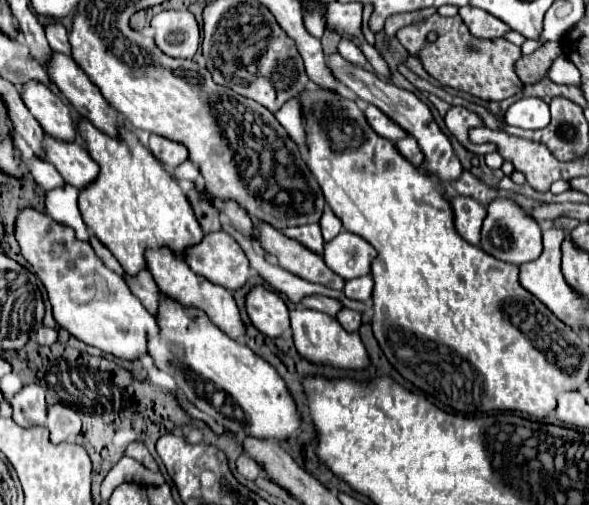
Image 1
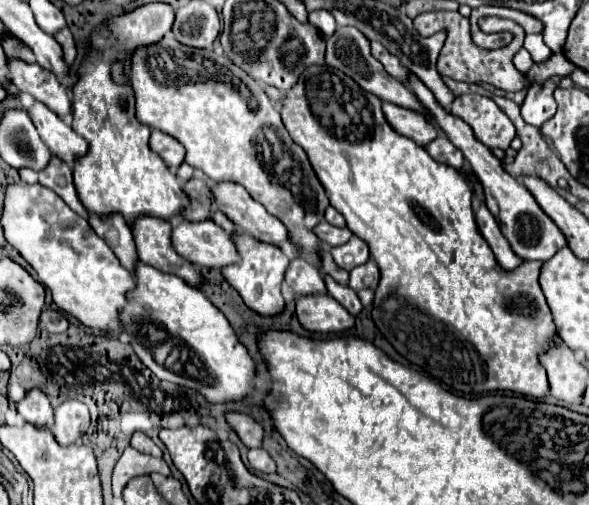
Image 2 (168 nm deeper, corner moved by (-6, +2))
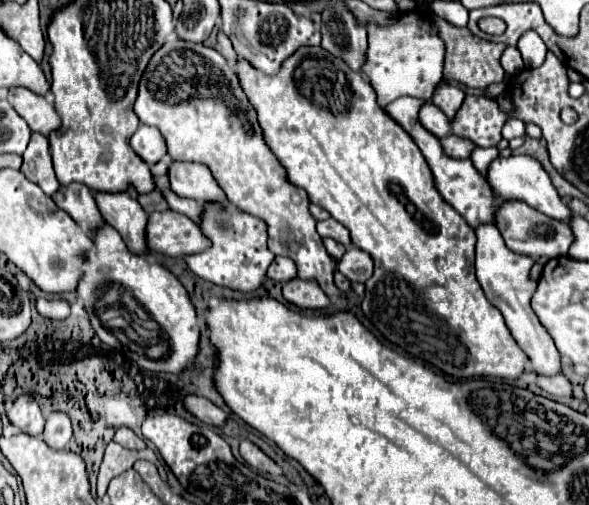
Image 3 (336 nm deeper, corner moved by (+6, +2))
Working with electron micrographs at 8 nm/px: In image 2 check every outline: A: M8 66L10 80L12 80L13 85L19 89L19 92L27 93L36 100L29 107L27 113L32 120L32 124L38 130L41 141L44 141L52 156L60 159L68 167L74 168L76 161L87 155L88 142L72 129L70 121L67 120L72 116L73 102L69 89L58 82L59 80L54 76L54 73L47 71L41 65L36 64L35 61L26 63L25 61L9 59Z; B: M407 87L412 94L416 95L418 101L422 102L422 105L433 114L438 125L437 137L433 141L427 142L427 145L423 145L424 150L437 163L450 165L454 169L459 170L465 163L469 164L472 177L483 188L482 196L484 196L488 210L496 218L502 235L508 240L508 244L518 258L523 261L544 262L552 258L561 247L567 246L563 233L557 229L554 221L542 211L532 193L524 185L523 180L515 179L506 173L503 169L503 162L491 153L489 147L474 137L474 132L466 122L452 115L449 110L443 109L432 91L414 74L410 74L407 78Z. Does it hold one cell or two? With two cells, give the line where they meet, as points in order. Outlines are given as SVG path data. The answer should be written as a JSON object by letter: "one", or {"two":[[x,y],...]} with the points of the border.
{"A":{"two":[[36,102],[39,101],[45,104],[58,116],[66,119]]},"B":{"two":[[438,130],[461,153],[466,162]]}}

